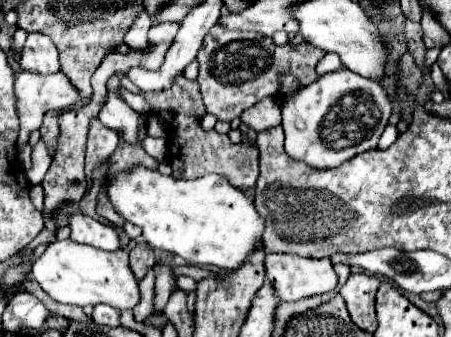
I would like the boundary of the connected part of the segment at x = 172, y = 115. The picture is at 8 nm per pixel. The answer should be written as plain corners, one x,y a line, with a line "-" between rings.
182,75
176,79
176,83
168,91
160,93
144,93
152,111
166,121
172,141
168,141
170,151
170,165
172,175
178,179
198,179
212,171
234,171
234,185
238,189
250,189
254,187
258,179
258,149
250,143
234,145
230,143
228,135
220,135
216,131
202,131
200,119
204,117
206,109
200,97
200,89
196,81
188,81

